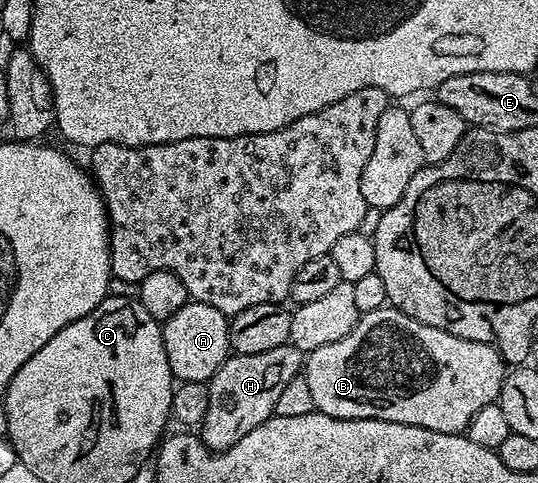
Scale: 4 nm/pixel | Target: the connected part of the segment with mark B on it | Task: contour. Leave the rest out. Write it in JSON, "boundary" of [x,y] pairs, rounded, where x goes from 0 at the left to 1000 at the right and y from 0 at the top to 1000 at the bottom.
{"boundary":[[[719,629],[699,646],[684,646],[667,656],[662,679],[639,696],[639,704],[625,704],[625,712],[602,712],[602,720],[587,720],[565,741],[565,778],[572,787],[572,803],[580,812],[580,836],[586,851],[608,857],[619,865],[697,865],[716,874],[736,878],[758,878],[773,886],[796,886],[803,894],[820,899],[857,899],[870,888],[874,872],[896,845],[926,830],[926,814],[933,801],[933,789],[944,772],[944,754],[929,737],[922,720],[907,712],[892,712],[885,704],[862,704],[855,696],[840,696],[840,687],[825,687],[818,679],[803,679],[796,671],[781,671],[781,663],[766,663],[751,646],[734,642]]]}

